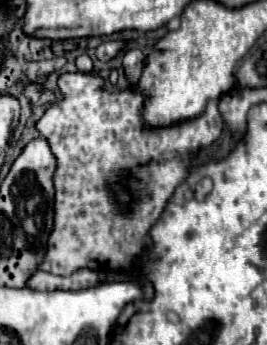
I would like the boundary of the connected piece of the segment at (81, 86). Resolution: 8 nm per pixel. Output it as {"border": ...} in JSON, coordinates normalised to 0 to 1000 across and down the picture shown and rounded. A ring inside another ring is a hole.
{"border":[[[240,209],[217,220],[217,261],[225,261],[217,290],[187,301],[157,330],[157,342],[135,354],[135,377],[187,417],[187,435],[210,458],[202,649],[172,696],[172,730],[157,759],[142,765],[142,783],[225,794],[225,800],[262,800],[300,777],[337,777],[360,788],[382,783],[494,788],[509,783],[502,765],[517,742],[562,707],[554,690],[562,655],[599,632],[652,545],[697,516],[727,446],[749,429],[794,417],[831,388],[839,348],[816,325],[816,290],[787,290],[772,319],[734,342],[682,348],[644,365],[554,365],[539,359],[532,342],[547,278],[517,249],[479,249],[442,267],[404,267],[390,255],[390,226],[367,214]],[[434,487],[487,487],[487,499],[502,499],[502,528],[487,533],[502,551],[517,551],[524,574],[502,591],[502,614],[487,626],[442,626],[412,562],[390,557],[397,528],[434,516],[434,504],[419,504]]]}

